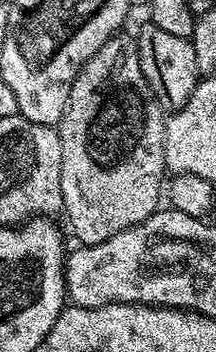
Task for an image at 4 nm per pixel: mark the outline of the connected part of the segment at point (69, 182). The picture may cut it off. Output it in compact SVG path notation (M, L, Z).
M127 32L110 38L73 80L63 119L57 127L61 140L61 196L62 213L67 214L71 230L84 246L96 246L117 232L125 232L160 209L159 193L165 190L163 174L165 160L165 132L167 118L154 92L149 88L141 70L139 43Z

